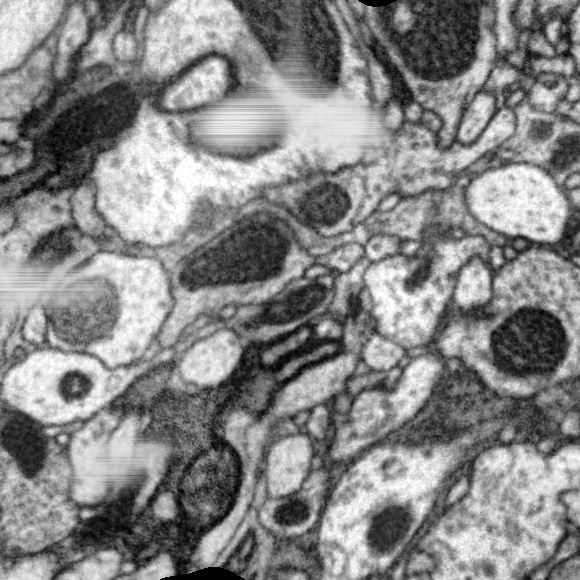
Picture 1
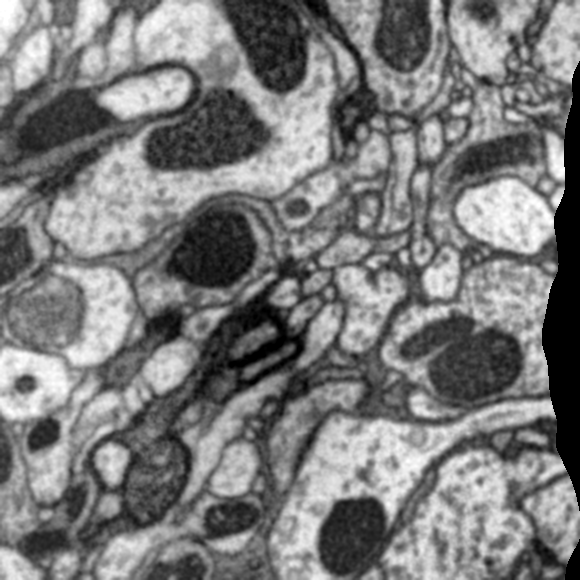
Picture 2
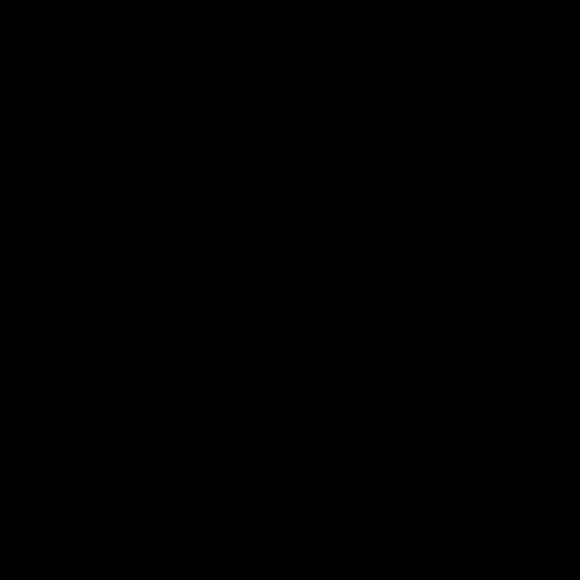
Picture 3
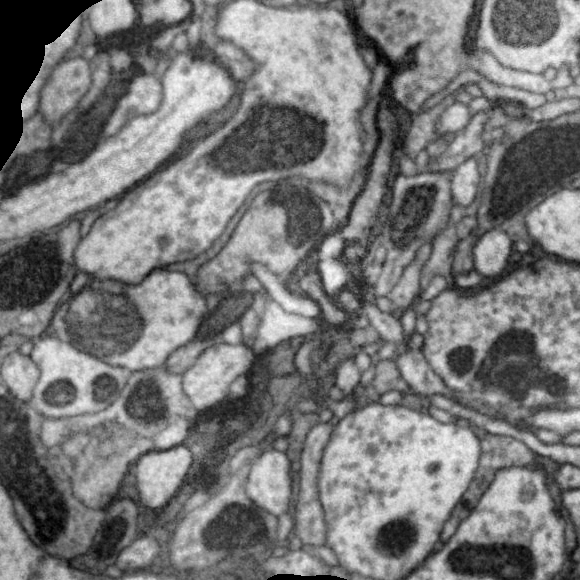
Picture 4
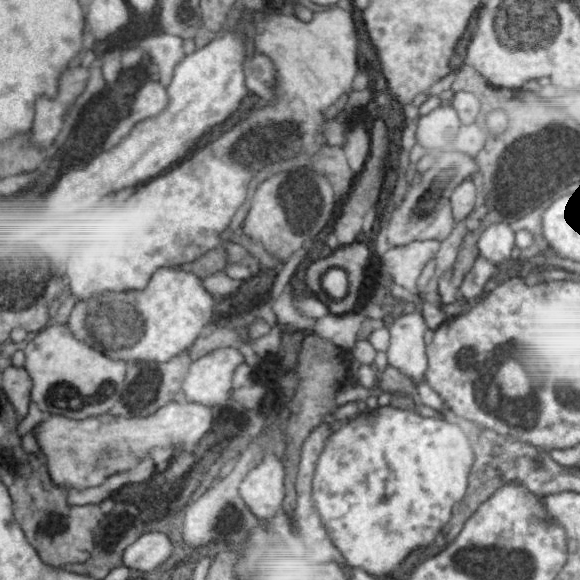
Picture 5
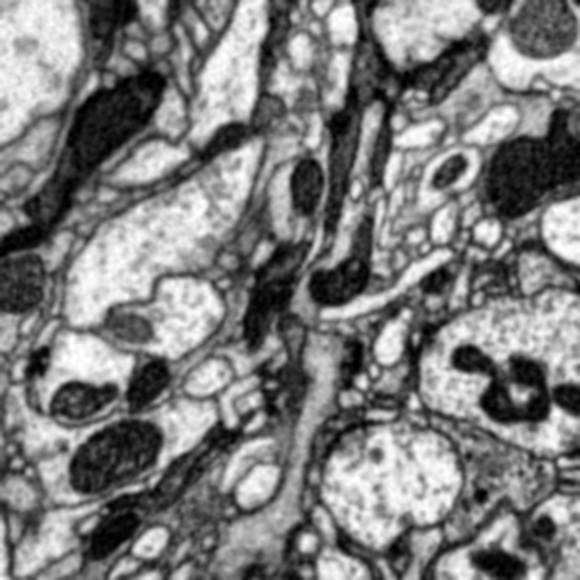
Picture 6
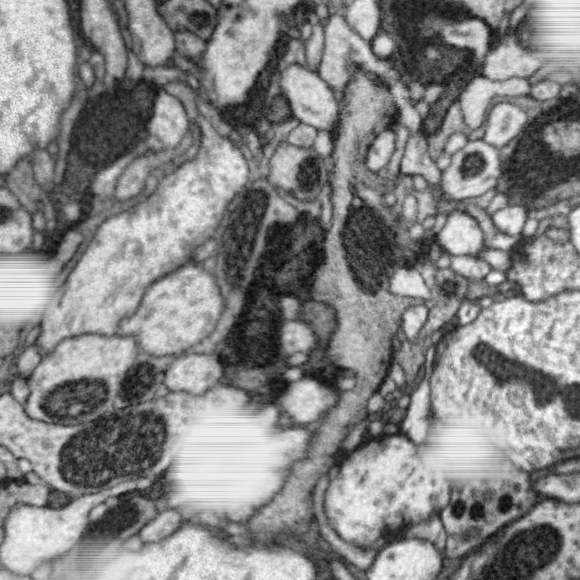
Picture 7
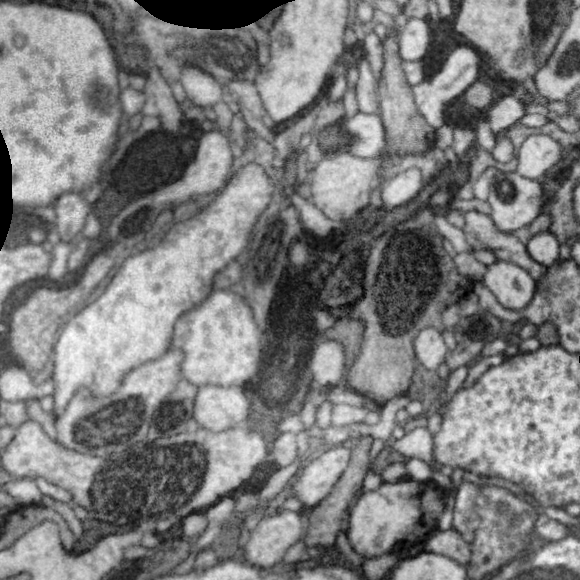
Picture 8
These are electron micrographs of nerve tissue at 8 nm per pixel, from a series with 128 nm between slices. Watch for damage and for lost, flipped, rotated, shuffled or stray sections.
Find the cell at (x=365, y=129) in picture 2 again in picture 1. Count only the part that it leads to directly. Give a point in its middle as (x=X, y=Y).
(x=393, y=119)

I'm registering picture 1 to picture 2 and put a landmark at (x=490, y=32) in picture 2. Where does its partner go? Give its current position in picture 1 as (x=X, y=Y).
(x=534, y=33)

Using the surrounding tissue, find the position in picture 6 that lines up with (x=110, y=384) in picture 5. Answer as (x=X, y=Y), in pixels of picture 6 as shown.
(x=116, y=385)

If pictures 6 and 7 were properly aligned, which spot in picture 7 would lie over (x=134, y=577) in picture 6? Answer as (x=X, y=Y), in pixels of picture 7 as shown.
(x=135, y=565)

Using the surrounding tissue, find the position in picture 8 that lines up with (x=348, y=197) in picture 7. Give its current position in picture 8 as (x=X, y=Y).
(x=387, y=226)

